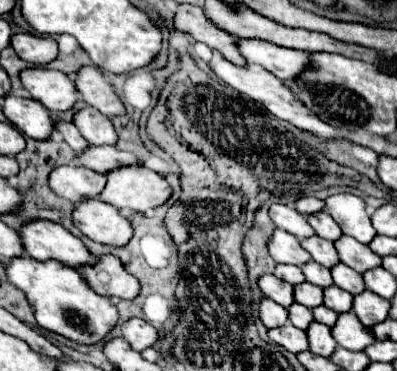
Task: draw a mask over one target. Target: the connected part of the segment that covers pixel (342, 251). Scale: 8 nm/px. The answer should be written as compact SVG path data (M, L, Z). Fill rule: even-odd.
M341 236L335 242L335 248L339 252L339 258L343 264L353 268L355 272L363 274L369 268L379 268L381 266L381 256L373 254L373 250L367 244L361 244L353 240L351 236Z

